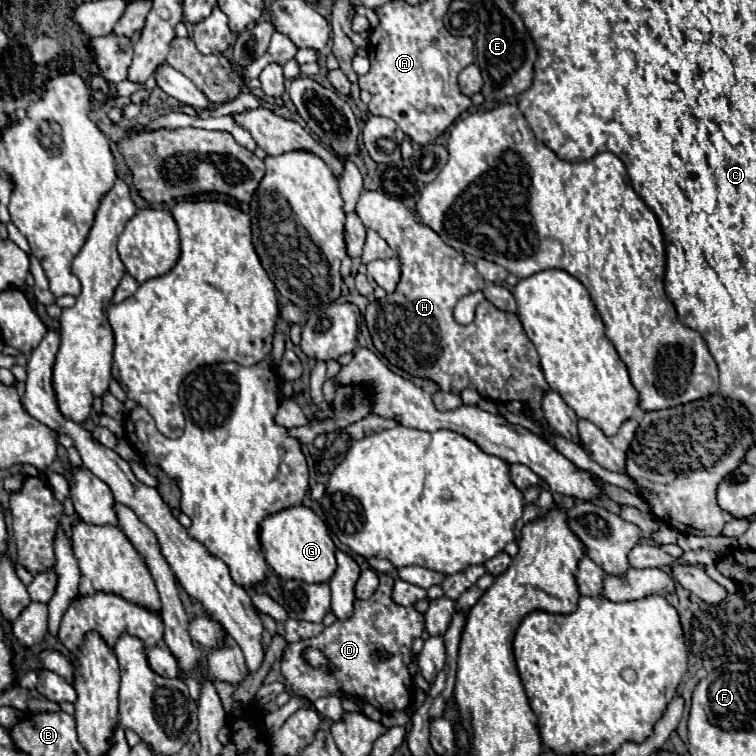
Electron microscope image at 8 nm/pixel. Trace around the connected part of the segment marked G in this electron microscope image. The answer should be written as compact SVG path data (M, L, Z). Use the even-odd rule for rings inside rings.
M305 505L283 509L261 523L261 547L269 567L281 579L297 579L305 583L325 583L337 569L335 543L325 523Z

